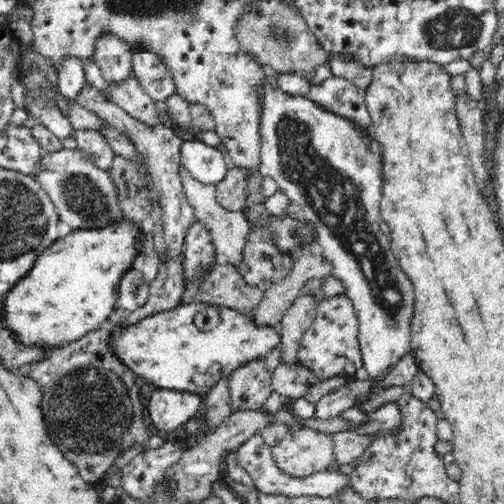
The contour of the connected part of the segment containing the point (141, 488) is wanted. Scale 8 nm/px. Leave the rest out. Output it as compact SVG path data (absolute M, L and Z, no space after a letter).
M173 440L156 450L138 454L120 470L121 486L132 496L144 499L153 492L157 481L163 480L165 471L180 460L183 452L183 445Z

